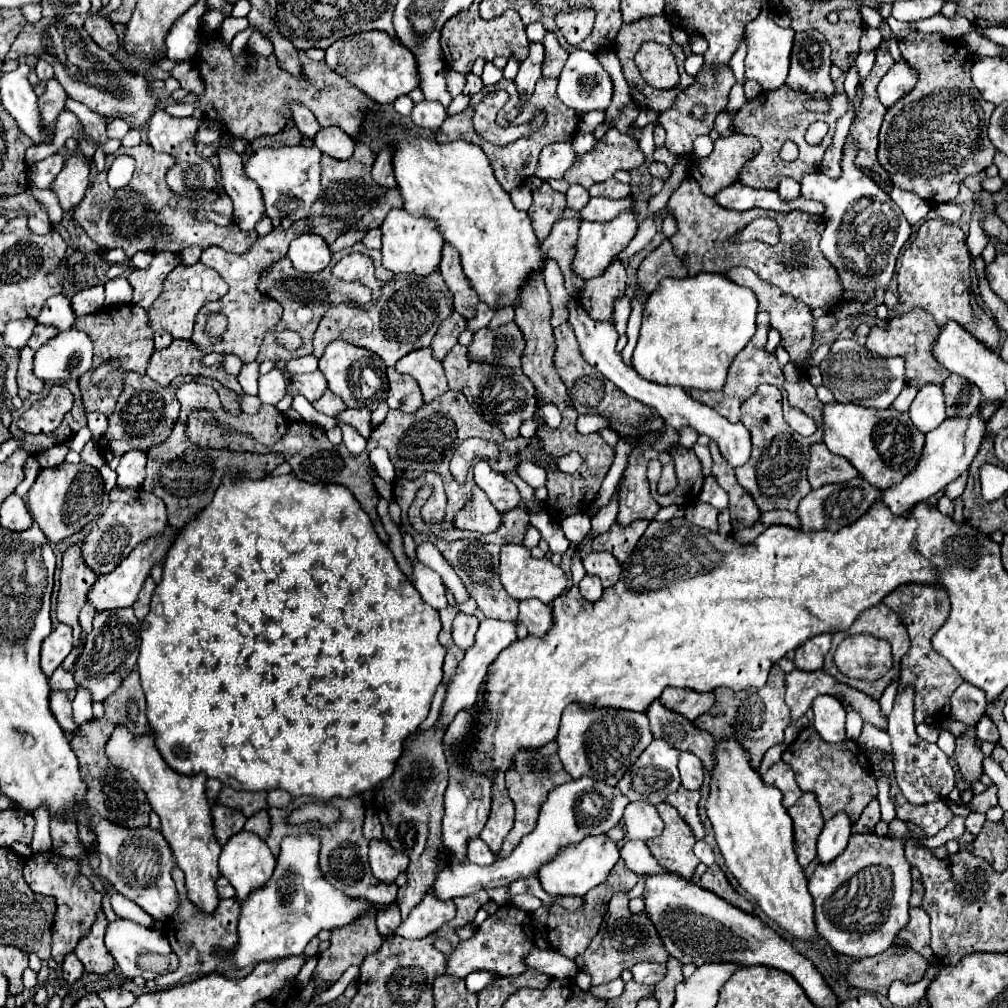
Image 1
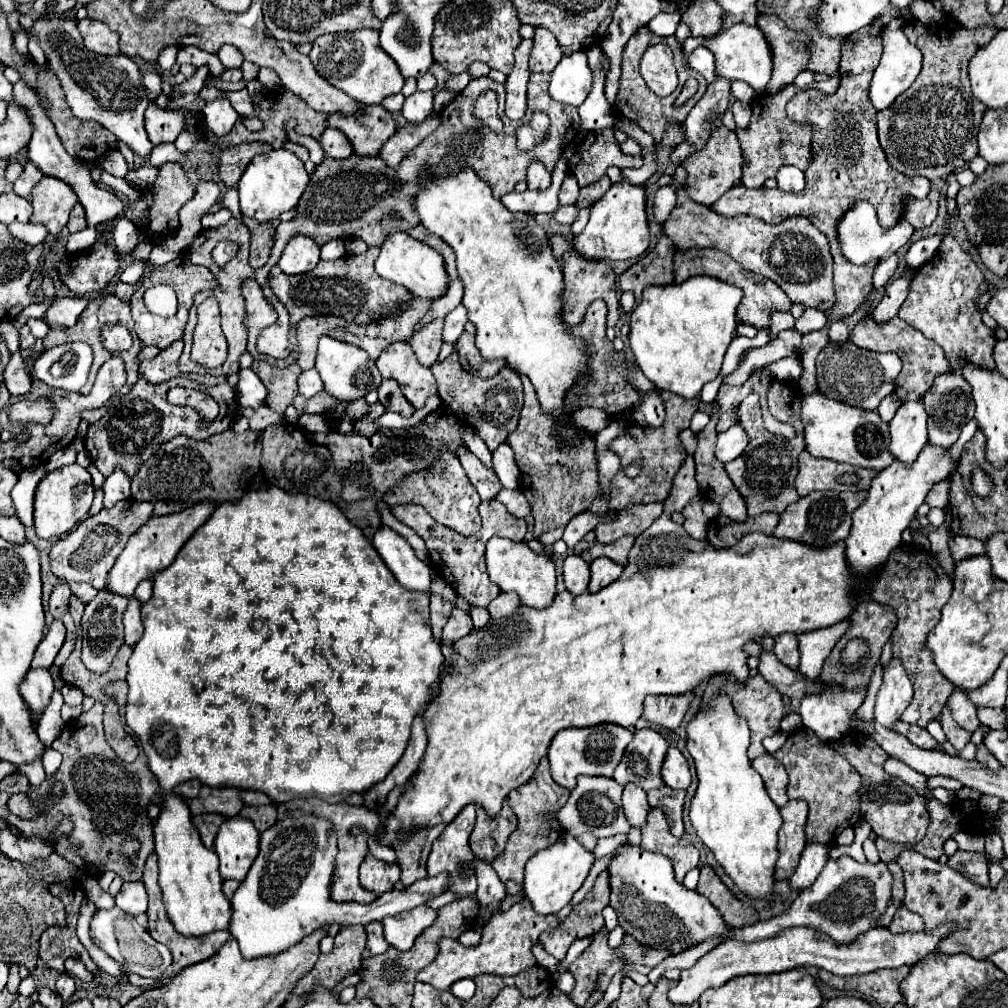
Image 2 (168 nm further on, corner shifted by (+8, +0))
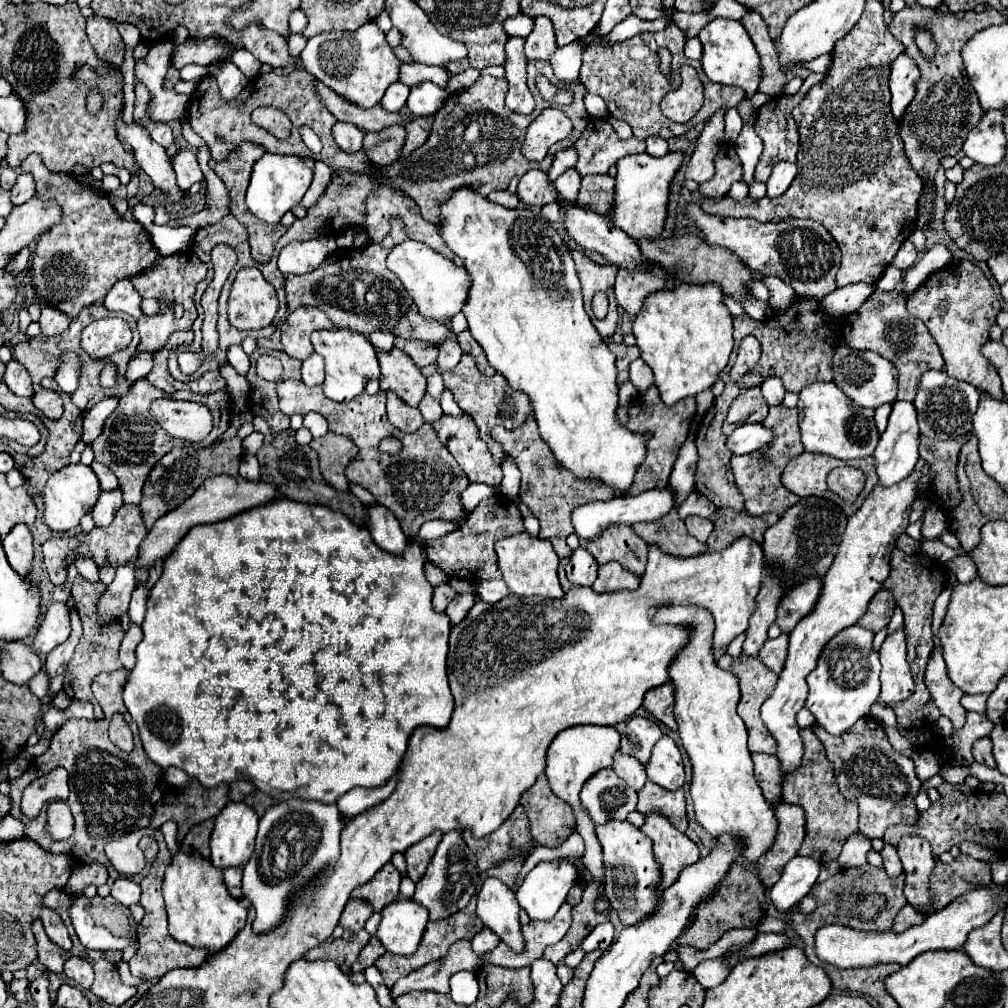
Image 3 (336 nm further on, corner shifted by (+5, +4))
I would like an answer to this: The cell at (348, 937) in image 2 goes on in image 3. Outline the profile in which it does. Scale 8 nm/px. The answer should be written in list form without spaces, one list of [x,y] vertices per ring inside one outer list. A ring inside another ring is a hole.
[[[359,930],[359,934],[353,934],[349,940],[335,940],[335,942],[323,942],[315,948],[311,948],[305,958],[315,960],[315,958],[329,958],[335,960],[343,972],[349,972],[351,964],[357,960],[361,948],[369,942],[371,934],[367,930]]]

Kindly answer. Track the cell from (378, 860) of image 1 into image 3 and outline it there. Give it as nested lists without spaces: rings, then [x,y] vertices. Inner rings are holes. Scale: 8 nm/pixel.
[[[387,864],[383,866],[383,870],[379,870],[379,874],[375,874],[371,882],[367,882],[367,886],[353,890],[351,896],[369,902],[375,912],[381,912],[383,906],[391,904],[399,896],[399,882],[401,874],[395,870],[393,864]]]

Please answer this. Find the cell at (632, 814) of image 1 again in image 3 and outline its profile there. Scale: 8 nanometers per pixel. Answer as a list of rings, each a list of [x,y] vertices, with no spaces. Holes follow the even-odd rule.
[[[621,750],[615,752],[615,764],[613,764],[613,770],[631,786],[635,788],[637,792],[643,788],[643,784],[647,782],[647,776],[645,776],[645,768],[643,764],[631,756],[631,754],[623,754]]]

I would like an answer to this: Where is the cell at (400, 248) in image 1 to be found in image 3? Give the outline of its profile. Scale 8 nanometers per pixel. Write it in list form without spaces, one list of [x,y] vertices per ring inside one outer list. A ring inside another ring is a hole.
[[[405,240],[397,244],[387,258],[387,266],[393,274],[399,276],[405,290],[415,300],[419,314],[427,320],[445,322],[459,314],[467,302],[467,292],[471,286],[471,276],[467,274],[467,270],[463,266],[455,266],[451,260],[437,254],[423,242]]]

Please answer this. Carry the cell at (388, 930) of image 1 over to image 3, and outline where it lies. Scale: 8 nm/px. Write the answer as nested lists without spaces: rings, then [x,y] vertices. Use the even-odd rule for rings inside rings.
[[[373,936],[373,938],[369,940],[369,944],[361,950],[361,954],[359,954],[357,962],[351,966],[351,972],[363,972],[365,968],[373,966],[373,964],[375,964],[375,960],[377,960],[379,956],[383,956],[383,954],[385,954],[383,946],[379,946],[379,940]]]

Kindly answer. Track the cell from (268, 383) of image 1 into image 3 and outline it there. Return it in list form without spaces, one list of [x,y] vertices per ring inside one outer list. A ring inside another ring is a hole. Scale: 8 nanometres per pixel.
[[[229,346],[229,348],[227,348],[227,360],[229,360],[229,364],[231,364],[241,376],[247,374],[247,370],[249,370],[249,356],[243,352],[241,346]]]

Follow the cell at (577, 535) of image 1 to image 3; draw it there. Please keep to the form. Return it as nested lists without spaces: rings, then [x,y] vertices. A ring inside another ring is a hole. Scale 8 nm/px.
[[[655,488],[655,490],[647,490],[639,496],[625,496],[625,498],[613,498],[609,502],[591,502],[591,504],[583,504],[575,508],[573,518],[573,526],[575,526],[575,534],[583,540],[591,540],[595,536],[599,536],[607,526],[611,524],[637,524],[637,522],[655,522],[659,518],[663,518],[665,514],[669,514],[675,508],[675,492],[671,488]]]

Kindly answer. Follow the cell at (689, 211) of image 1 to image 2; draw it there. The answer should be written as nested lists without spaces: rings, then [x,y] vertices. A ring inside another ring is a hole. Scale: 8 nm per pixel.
[[[678,190],[678,204],[662,224],[662,234],[668,236],[676,250],[690,248],[716,248],[732,256],[740,266],[758,276],[776,282],[792,302],[812,306],[818,310],[830,310],[834,306],[832,288],[832,254],[826,234],[822,234],[808,218],[788,218],[776,226],[762,222],[756,216],[720,216],[708,206],[700,206],[686,198],[686,190]]]

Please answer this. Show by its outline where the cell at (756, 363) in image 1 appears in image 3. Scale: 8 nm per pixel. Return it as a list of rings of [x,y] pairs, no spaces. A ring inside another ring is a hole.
[[[751,388],[733,400],[723,422],[723,432],[733,432],[741,424],[763,422],[767,418],[767,402],[759,388]]]

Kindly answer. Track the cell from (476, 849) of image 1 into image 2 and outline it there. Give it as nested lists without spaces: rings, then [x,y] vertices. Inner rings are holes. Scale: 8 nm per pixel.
[[[476,860],[476,878],[478,878],[478,904],[480,904],[480,914],[482,918],[490,918],[494,910],[498,908],[500,900],[506,896],[504,884],[494,872],[494,868],[482,860]]]

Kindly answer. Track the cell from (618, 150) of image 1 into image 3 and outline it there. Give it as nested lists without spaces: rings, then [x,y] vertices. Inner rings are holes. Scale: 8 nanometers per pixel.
[[[589,120],[585,132],[573,144],[577,150],[577,164],[581,176],[607,174],[619,158],[645,152],[645,140],[629,138],[621,140],[605,120]]]

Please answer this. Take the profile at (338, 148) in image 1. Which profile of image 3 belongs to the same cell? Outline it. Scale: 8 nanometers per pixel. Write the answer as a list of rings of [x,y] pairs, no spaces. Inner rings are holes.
[[[337,122],[333,126],[333,136],[335,136],[335,142],[339,144],[341,150],[345,150],[345,152],[357,152],[363,146],[365,132],[359,130],[357,126],[347,124],[347,122]]]

